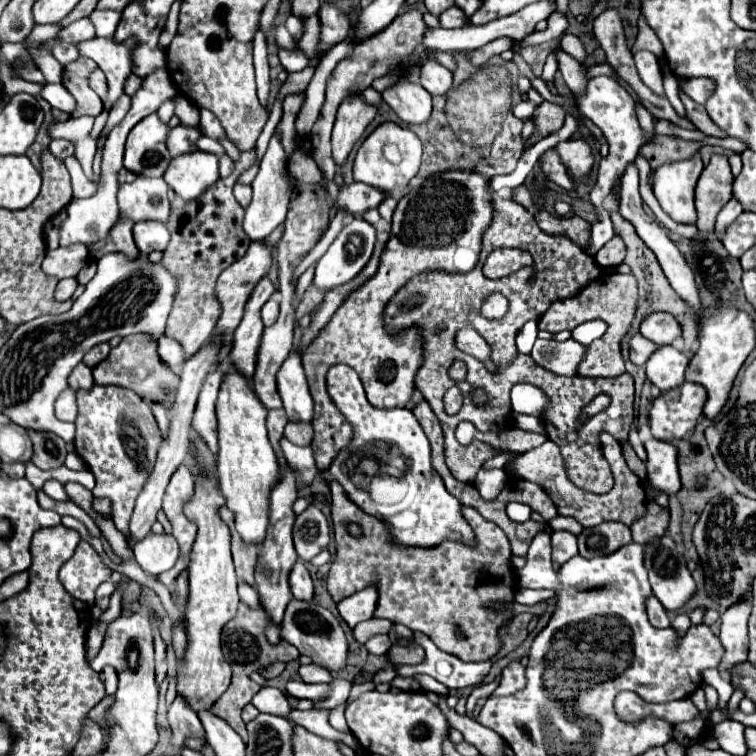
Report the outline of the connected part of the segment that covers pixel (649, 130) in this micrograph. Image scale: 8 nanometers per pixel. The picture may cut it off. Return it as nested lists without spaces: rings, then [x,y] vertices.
[[[635,103],[636,115],[645,135],[650,137],[654,134],[653,116],[640,103]]]

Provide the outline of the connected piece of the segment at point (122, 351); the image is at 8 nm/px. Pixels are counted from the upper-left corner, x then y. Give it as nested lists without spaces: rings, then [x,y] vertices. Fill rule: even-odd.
[[[129,335],[121,339],[117,347],[111,349],[105,361],[93,367],[93,379],[99,385],[121,385],[133,389],[145,401],[165,401],[165,393],[161,393],[161,385],[177,387],[177,375],[171,369],[165,369],[155,353],[157,343],[149,341],[145,335]]]

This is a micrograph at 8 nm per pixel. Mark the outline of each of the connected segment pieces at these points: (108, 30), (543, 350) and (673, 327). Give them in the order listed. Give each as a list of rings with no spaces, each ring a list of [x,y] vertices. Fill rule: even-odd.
[[[95,9],[89,19],[95,25],[97,37],[113,37],[113,33],[115,33],[115,29],[119,25],[121,13],[113,11],[113,9]]]
[[[537,339],[531,351],[531,357],[543,369],[557,373],[557,375],[575,375],[575,369],[585,355],[583,345],[577,345],[573,339],[569,341],[551,341],[551,339]]]
[[[655,311],[643,319],[641,335],[657,345],[671,345],[677,337],[681,337],[681,327],[677,325],[673,315]]]

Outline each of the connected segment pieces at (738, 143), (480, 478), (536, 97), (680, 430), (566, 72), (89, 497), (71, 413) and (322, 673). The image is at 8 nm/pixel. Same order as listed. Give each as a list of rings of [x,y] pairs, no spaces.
[[[727,137],[727,139],[719,139],[717,141],[721,147],[725,147],[725,149],[731,149],[731,151],[735,151],[735,153],[743,153],[745,149],[749,149],[741,139],[737,139],[737,137]]]
[[[481,469],[477,473],[475,485],[477,485],[481,497],[491,501],[491,499],[495,499],[499,495],[501,485],[505,485],[505,479],[507,479],[505,469]]]
[[[530,89],[528,94],[528,100],[522,100],[511,110],[515,117],[522,120],[528,119],[532,115],[535,108],[544,101],[535,89]]]
[[[689,381],[661,393],[649,411],[649,427],[653,437],[659,441],[679,441],[685,437],[695,429],[705,401],[705,389]]]
[[[555,47],[555,53],[557,53],[557,65],[559,65],[559,71],[567,83],[567,87],[573,91],[573,93],[583,93],[585,91],[585,85],[587,85],[587,77],[585,77],[585,65],[581,65],[579,61],[575,61],[573,57],[569,57],[565,51],[561,51],[559,47]]]
[[[67,483],[65,485],[65,491],[67,491],[67,495],[71,497],[71,501],[75,505],[79,505],[83,511],[89,513],[89,501],[93,501],[93,493],[89,489],[85,489],[79,483]]]
[[[67,387],[55,401],[55,415],[61,421],[75,421],[77,403],[75,403],[75,391],[71,387]]]
[[[309,663],[309,665],[301,665],[299,667],[299,675],[305,683],[325,683],[325,681],[331,681],[331,673],[315,663]]]

